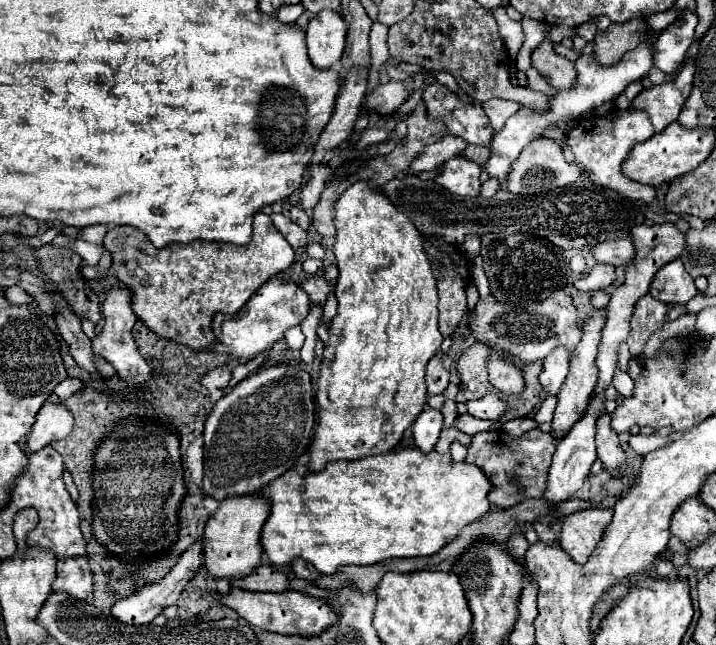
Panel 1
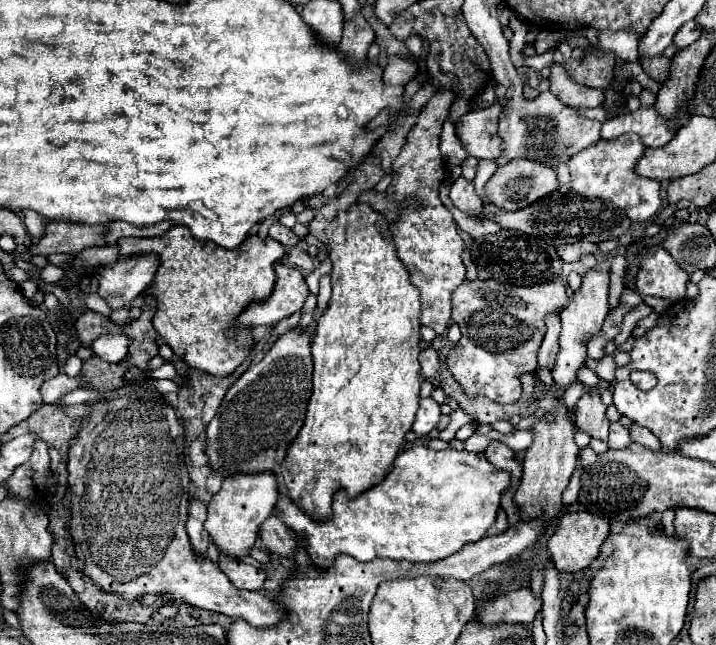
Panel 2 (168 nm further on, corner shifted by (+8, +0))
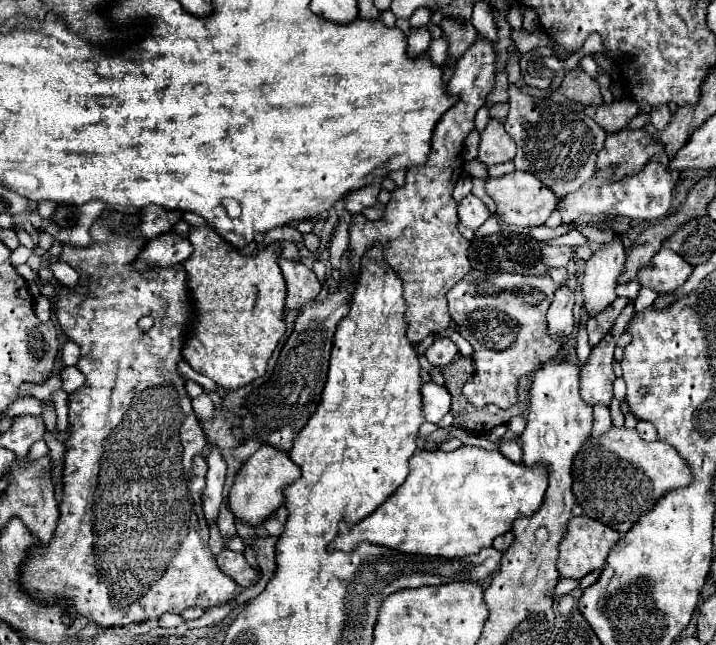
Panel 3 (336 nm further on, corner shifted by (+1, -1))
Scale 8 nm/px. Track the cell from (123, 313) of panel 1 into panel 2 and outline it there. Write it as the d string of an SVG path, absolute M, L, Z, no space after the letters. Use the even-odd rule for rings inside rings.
M129 256L107 266L99 278L99 294L111 310L125 308L151 284L159 268L159 256Z

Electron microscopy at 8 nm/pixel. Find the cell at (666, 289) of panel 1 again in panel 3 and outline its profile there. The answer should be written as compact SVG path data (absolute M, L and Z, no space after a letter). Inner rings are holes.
M660 249L650 265L642 267L636 275L636 281L642 287L650 287L658 293L668 293L674 291L676 287L680 287L688 275L692 273L692 265L682 261L682 257L678 257L676 253L670 253L670 249Z

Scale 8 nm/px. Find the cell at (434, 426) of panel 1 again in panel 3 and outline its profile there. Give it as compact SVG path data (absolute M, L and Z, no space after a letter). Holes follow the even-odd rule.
M432 381L422 385L422 399L424 399L424 417L430 423L438 423L450 411L448 391Z

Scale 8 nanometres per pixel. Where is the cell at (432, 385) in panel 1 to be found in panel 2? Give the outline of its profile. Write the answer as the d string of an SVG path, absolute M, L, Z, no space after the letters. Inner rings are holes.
M423 348L419 354L419 362L421 362L421 372L425 378L433 378L439 370L439 356L435 348Z

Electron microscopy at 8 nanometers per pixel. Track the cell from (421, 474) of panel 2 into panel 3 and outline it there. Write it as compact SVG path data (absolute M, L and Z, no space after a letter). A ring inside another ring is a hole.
M458 447L452 453L420 451L410 457L410 473L406 481L366 519L348 525L342 521L338 525L338 537L334 539L334 549L354 551L358 543L368 541L374 545L384 545L410 555L430 555L430 557L464 557L478 553L482 547L490 547L494 537L510 531L510 525L520 515L532 515L544 499L546 469L526 467L508 461L500 451L486 451L482 447Z

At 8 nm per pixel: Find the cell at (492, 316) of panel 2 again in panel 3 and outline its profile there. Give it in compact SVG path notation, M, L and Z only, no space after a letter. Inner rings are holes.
M470 271L460 283L456 283L448 293L448 309L452 321L460 327L460 335L474 347L472 361L474 361L474 373L472 381L464 385L464 397L474 407L484 405L498 405L498 407L510 407L518 401L518 381L524 375L532 375L542 363L548 359L554 359L562 345L558 341L550 339L546 333L546 311L554 299L554 293L558 291L558 283L554 283L548 275L546 277L526 277L518 273L480 273Z

